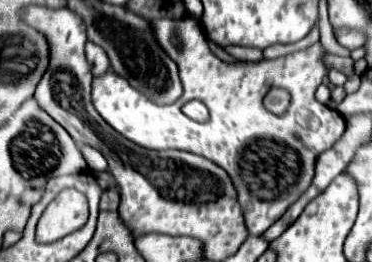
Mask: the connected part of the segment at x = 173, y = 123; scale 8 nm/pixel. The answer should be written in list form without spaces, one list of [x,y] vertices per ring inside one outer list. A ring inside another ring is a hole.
[[[191,18],[155,20],[155,38],[159,40],[159,46],[178,66],[183,85],[183,96],[171,106],[153,106],[143,94],[135,92],[135,88],[131,88],[127,84],[127,80],[123,80],[119,74],[109,70],[109,60],[107,60],[107,54],[103,52],[103,48],[88,41],[85,45],[86,57],[88,62],[91,62],[93,76],[99,76],[99,78],[93,78],[93,86],[91,86],[93,106],[105,118],[107,124],[111,124],[119,134],[123,134],[127,140],[131,140],[143,148],[151,148],[151,150],[179,148],[179,150],[187,150],[187,152],[197,152],[209,160],[213,160],[215,164],[219,164],[223,170],[227,170],[227,174],[231,176],[231,182],[235,184],[237,200],[243,208],[247,232],[253,236],[263,234],[309,188],[309,184],[313,180],[315,158],[321,152],[329,150],[341,138],[341,134],[345,130],[343,116],[315,100],[315,90],[323,82],[323,76],[327,74],[327,66],[321,60],[321,56],[325,52],[323,46],[313,44],[307,50],[301,50],[301,52],[295,52],[295,54],[289,54],[289,56],[283,56],[277,60],[227,64],[211,52],[201,26]],[[175,32],[183,40],[183,50],[177,50],[171,44],[171,36]],[[273,86],[281,86],[281,88],[289,90],[289,94],[291,94],[291,106],[283,116],[275,116],[263,108],[263,94]],[[189,100],[201,100],[209,108],[209,114],[211,114],[209,122],[199,124],[181,112],[183,104],[187,104]],[[281,178],[283,178],[283,210],[281,210]]]

